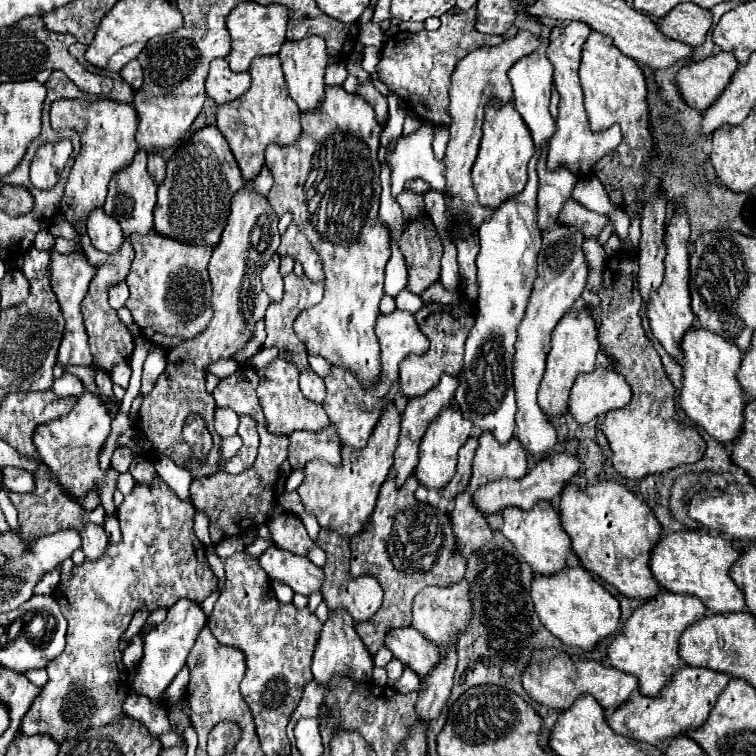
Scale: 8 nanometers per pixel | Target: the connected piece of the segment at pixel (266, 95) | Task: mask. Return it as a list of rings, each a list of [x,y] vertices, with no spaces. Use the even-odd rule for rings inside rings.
[[[258,56],[248,72],[252,76],[250,90],[244,92],[240,98],[218,106],[216,126],[228,140],[230,150],[242,170],[242,176],[246,180],[254,180],[264,168],[264,150],[268,144],[292,144],[296,142],[296,138],[300,138],[302,112],[296,102],[292,102],[286,90],[278,56]]]

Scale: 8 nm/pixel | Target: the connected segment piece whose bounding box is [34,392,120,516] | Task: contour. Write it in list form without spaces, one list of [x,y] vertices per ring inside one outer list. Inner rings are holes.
[[[84,392],[78,398],[76,406],[70,410],[70,414],[36,428],[34,444],[40,452],[40,458],[52,468],[56,478],[64,484],[64,488],[70,494],[74,494],[76,498],[84,498],[88,492],[96,490],[100,496],[100,506],[106,510],[108,516],[114,516],[116,506],[114,506],[112,496],[118,488],[116,482],[118,482],[120,472],[114,470],[112,466],[102,470],[100,460],[98,460],[100,448],[110,434],[110,422],[112,422],[112,416],[108,414],[108,410],[104,410],[102,400],[92,392],[88,392],[88,394]]]

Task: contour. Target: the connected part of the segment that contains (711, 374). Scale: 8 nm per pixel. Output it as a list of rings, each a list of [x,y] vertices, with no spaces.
[[[692,328],[684,334],[682,352],[684,358],[680,364],[684,368],[684,386],[678,404],[690,420],[702,426],[722,446],[732,450],[732,442],[736,442],[736,434],[740,434],[740,422],[744,422],[744,406],[748,404],[744,388],[736,378],[742,362],[740,348],[710,330]]]

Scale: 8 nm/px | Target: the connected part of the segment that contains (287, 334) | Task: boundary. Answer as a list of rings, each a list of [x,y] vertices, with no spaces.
[[[288,274],[284,276],[284,298],[280,302],[272,302],[266,310],[266,342],[264,342],[264,348],[272,348],[276,346],[280,350],[278,356],[284,356],[288,362],[292,362],[300,372],[304,370],[310,370],[310,364],[308,364],[308,354],[306,354],[306,346],[298,340],[296,332],[292,330],[292,322],[296,320],[296,316],[306,310],[308,306],[314,306],[318,304],[322,298],[322,290],[318,286],[318,290],[314,292],[314,282],[308,280],[306,276],[298,278],[296,274]]]

